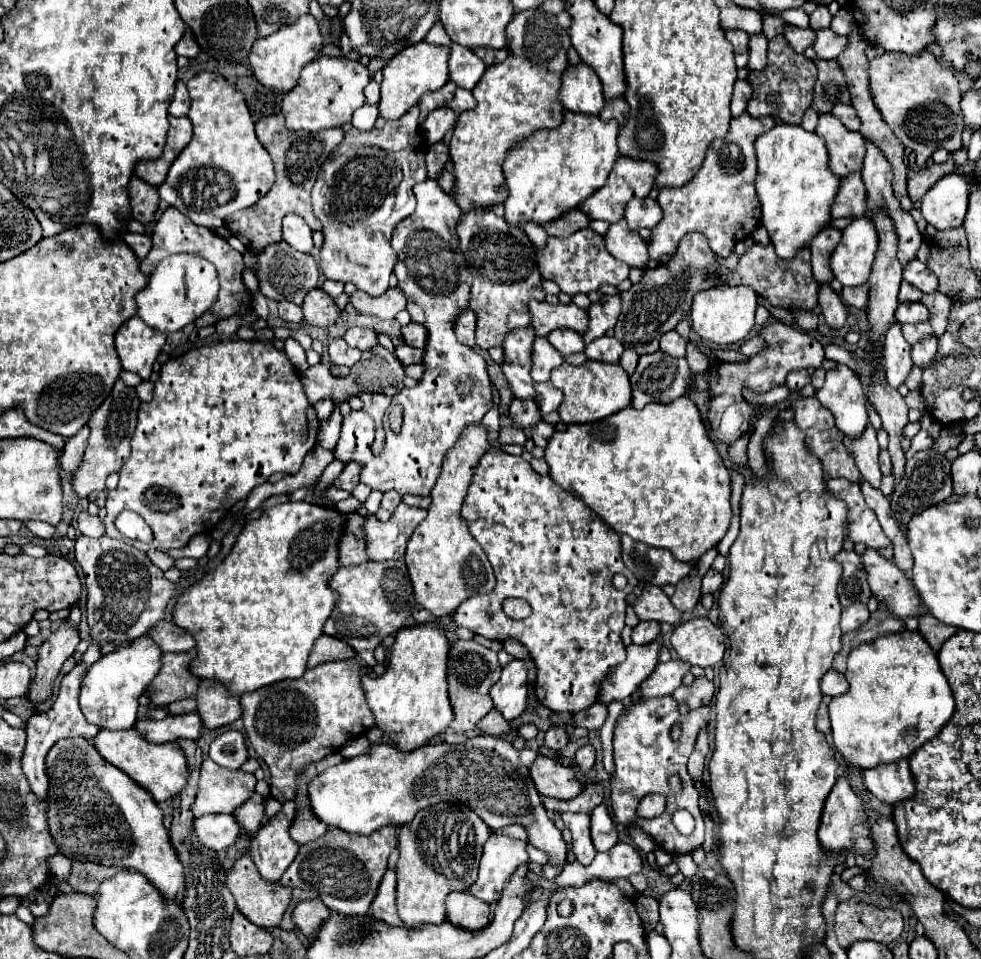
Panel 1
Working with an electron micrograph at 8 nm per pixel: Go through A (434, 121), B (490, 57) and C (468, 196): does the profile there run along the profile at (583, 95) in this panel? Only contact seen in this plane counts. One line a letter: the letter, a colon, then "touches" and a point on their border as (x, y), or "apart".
A: apart
B: apart
C: touches (560, 87)

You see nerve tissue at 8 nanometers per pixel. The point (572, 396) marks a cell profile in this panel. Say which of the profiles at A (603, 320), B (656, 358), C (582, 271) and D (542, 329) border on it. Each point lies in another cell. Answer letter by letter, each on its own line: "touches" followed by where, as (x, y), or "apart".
A: apart
B: touches (630, 389)
C: apart
D: apart

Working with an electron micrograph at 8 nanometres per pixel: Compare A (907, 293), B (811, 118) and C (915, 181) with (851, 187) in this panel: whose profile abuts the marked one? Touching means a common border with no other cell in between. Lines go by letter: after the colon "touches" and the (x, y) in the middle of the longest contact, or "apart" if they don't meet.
A: apart
B: apart
C: apart

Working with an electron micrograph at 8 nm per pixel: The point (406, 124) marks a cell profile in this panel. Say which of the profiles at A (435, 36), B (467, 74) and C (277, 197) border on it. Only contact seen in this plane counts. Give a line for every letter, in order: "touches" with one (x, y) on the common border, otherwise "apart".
A: apart
B: apart
C: touches (315, 182)

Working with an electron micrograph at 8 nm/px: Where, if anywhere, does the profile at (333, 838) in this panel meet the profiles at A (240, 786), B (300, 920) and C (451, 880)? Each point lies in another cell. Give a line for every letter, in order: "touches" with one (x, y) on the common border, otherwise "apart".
A: apart
B: touches (324, 903)
C: touches (397, 836)

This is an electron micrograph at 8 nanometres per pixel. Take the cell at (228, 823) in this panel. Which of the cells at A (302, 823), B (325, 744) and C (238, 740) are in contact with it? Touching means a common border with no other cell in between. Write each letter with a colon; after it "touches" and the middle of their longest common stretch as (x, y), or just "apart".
A: apart
B: apart
C: apart

